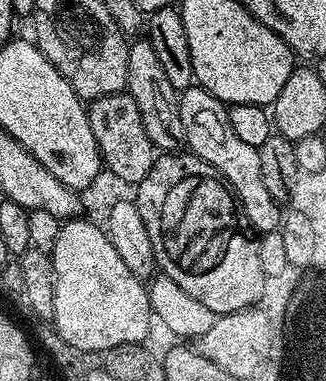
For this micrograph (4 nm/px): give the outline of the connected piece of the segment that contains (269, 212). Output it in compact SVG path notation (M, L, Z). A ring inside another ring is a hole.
M194 85L180 92L179 121L183 121L185 147L207 161L207 165L214 167L226 179L241 204L241 214L246 224L257 233L278 230L283 214L282 204L271 195L263 182L258 148L245 144L235 129L231 129L229 107L204 87Z

